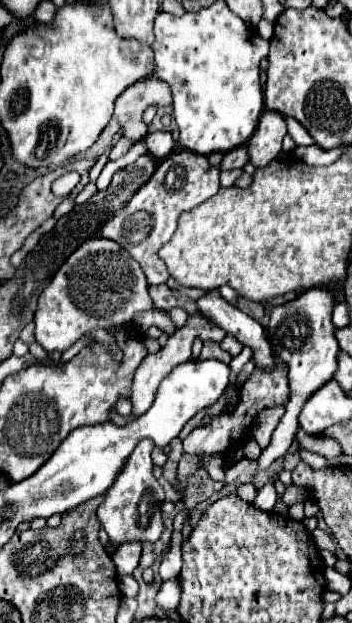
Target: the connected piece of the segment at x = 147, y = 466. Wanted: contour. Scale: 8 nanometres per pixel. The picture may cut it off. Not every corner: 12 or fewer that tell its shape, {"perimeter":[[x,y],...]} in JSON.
{"perimeter":[[138,442],[98,506],[114,546],[158,542],[164,490]]}

